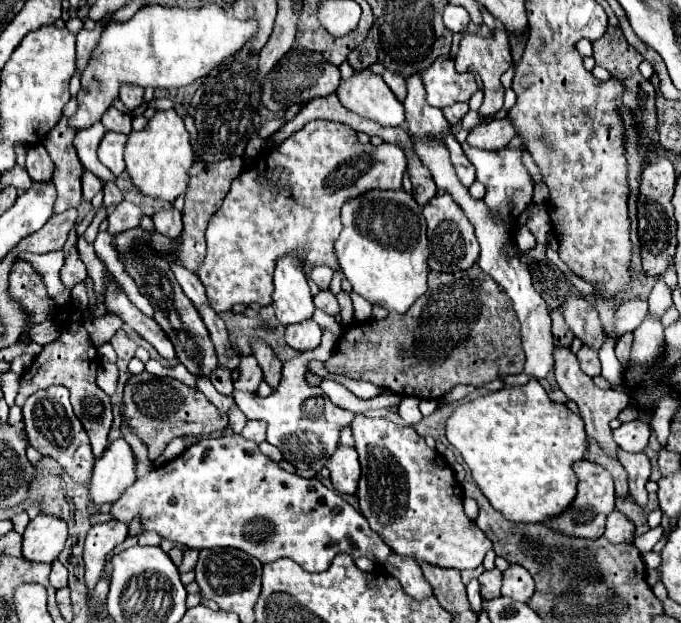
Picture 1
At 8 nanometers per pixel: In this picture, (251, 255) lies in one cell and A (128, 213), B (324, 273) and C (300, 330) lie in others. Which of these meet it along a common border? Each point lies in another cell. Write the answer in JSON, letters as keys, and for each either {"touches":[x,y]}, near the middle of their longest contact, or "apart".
{"A":"apart","B":{"touches":[325,265]},"C":"apart"}

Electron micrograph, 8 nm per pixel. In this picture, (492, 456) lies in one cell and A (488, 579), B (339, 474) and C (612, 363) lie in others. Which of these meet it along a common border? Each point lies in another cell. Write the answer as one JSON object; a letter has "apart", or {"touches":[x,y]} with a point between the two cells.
{"A":"apart","B":"apart","C":"apart"}

